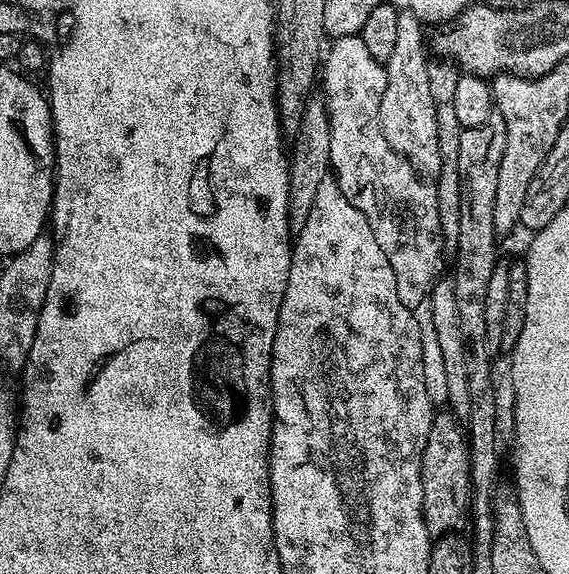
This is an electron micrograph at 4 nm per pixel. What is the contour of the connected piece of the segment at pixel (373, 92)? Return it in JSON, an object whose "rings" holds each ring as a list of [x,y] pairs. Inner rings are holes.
{"rings":[[[359,35],[355,37],[337,37],[327,46],[326,56],[322,61],[322,85],[323,81],[324,90],[322,90],[322,93],[328,102],[328,114],[330,115],[331,172],[340,184],[342,195],[346,195],[346,199],[350,199],[350,203],[354,203],[354,207],[358,207],[358,211],[362,211],[362,215],[366,215],[366,223],[370,223],[370,231],[374,231],[374,239],[378,239],[378,247],[382,247],[382,251],[386,251],[386,259],[390,259],[390,267],[394,267],[394,279],[398,287],[398,299],[402,299],[402,303],[407,309],[413,311],[419,310],[419,305],[421,308],[427,302],[428,294],[431,293],[433,285],[438,280],[438,274],[441,272],[439,269],[440,253],[442,254],[442,230],[438,223],[438,199],[436,198],[435,184],[429,183],[419,173],[416,173],[410,162],[402,155],[398,155],[394,151],[394,147],[390,147],[390,143],[386,143],[386,139],[382,135],[380,108],[382,107],[382,95],[388,86],[387,68],[378,59],[374,59],[374,55],[370,55],[370,50],[367,49],[366,43],[362,43]]]}

